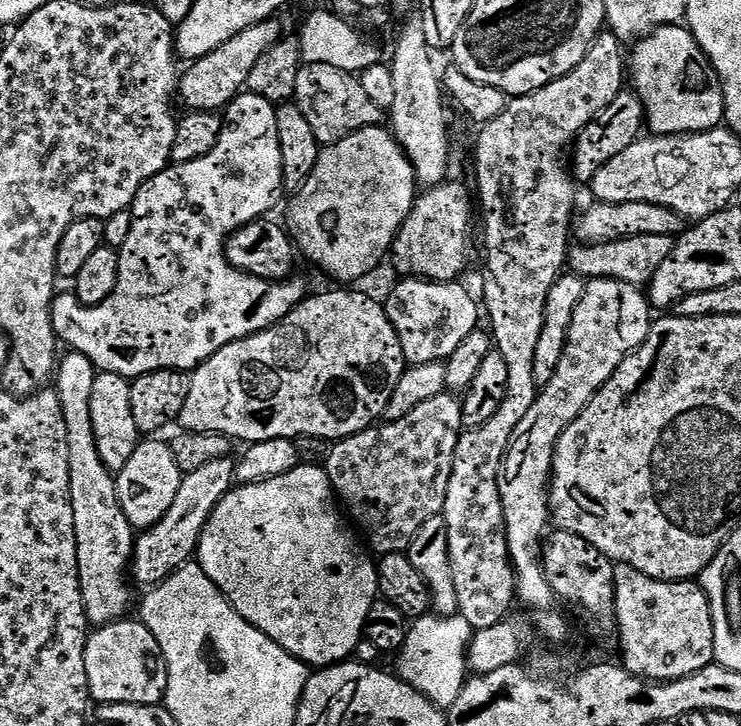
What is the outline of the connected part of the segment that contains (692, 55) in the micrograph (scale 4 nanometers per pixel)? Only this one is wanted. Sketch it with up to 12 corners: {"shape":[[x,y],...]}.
{"shape":[[687,27],[651,29],[632,84],[657,136],[707,132],[724,93]]}

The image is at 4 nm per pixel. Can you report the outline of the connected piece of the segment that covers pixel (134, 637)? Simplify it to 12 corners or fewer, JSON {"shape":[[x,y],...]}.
{"shape":[[139,619],[97,627],[87,695],[105,704],[164,699],[154,634]]}

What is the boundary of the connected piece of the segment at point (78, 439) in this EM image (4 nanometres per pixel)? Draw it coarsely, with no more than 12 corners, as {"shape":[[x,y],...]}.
{"shape":[[91,360],[56,368],[80,590],[130,588],[130,525],[96,449]]}

